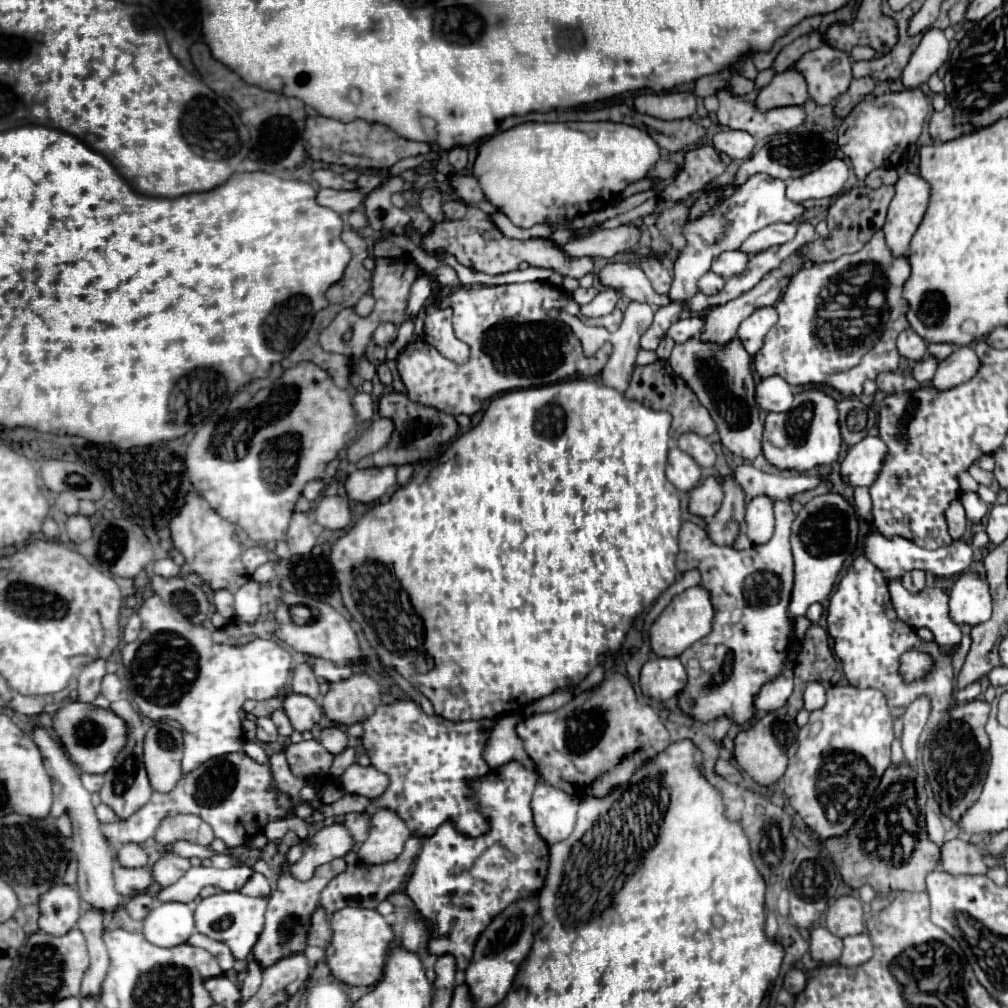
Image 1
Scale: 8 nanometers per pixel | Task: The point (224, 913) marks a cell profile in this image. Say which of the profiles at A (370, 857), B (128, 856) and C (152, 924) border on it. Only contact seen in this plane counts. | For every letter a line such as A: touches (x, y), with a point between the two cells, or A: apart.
A: apart
B: apart
C: touches (194, 918)

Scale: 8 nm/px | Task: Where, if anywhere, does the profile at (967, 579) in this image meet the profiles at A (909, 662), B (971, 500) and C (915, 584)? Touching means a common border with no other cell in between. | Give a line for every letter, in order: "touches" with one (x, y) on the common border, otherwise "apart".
A: apart
B: apart
C: apart

